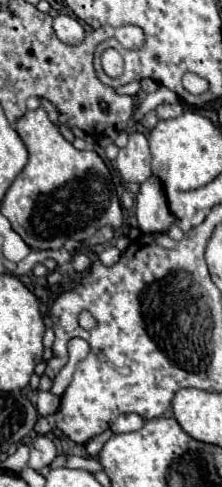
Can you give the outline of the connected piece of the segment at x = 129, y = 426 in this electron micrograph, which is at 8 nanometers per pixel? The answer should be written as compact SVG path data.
M123 414L123 416L119 416L119 418L111 424L111 430L113 430L115 434L135 432L135 430L139 430L143 424L145 424L145 420L143 420L141 416L137 416L137 414Z

